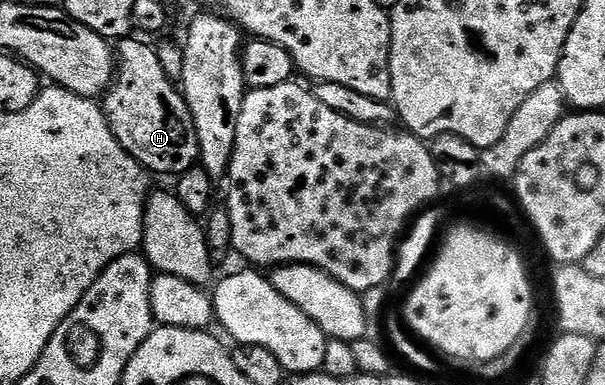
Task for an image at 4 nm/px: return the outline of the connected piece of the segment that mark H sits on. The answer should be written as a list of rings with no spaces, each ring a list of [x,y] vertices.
[[[129,37],[119,40],[114,54],[118,60],[116,73],[111,87],[108,88],[102,99],[104,116],[114,133],[118,137],[118,145],[144,166],[144,170],[156,175],[185,175],[191,167],[197,166],[200,157],[198,133],[194,129],[194,117],[190,113],[190,105],[186,105],[183,90],[171,79],[166,77],[162,65],[158,61],[158,53],[153,44],[140,37]]]

